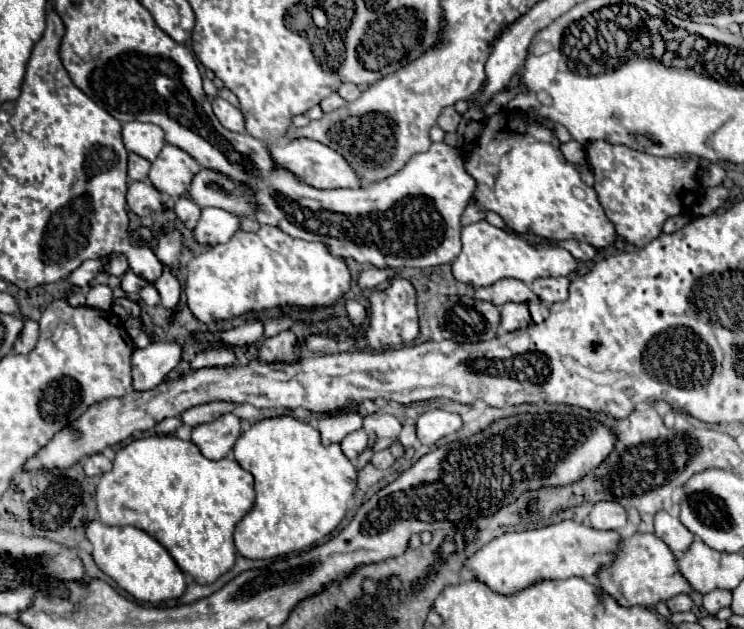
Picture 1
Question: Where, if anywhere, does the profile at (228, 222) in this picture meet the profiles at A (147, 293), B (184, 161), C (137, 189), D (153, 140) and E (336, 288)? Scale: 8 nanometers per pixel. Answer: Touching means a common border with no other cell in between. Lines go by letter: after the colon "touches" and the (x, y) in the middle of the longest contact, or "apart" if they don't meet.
A: apart
B: apart
C: apart
D: apart
E: touches (223, 242)

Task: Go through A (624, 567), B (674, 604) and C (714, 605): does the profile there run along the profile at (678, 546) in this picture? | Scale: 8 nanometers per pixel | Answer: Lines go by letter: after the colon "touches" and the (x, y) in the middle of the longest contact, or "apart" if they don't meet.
A: touches (665, 543)
B: apart
C: apart

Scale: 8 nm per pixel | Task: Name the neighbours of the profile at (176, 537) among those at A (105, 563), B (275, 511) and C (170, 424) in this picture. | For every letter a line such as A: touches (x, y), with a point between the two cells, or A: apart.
A: touches (151, 537)
B: touches (252, 484)
C: touches (162, 434)

